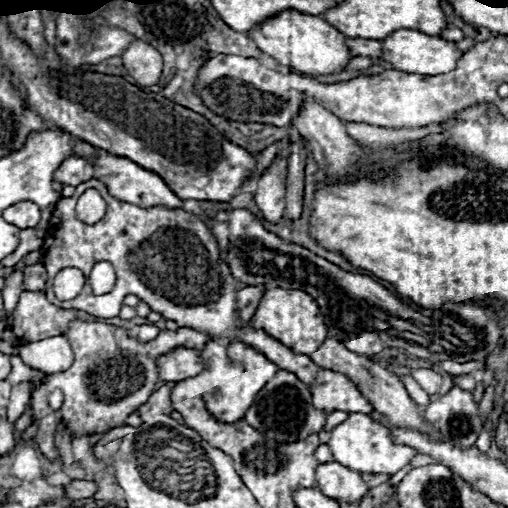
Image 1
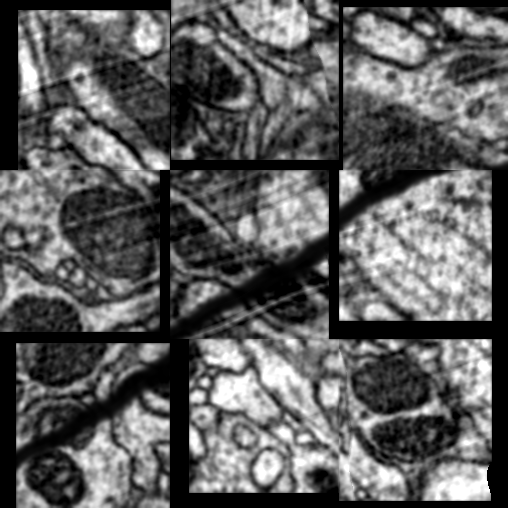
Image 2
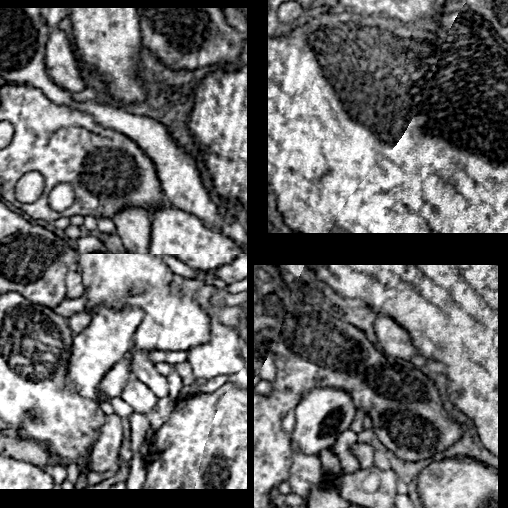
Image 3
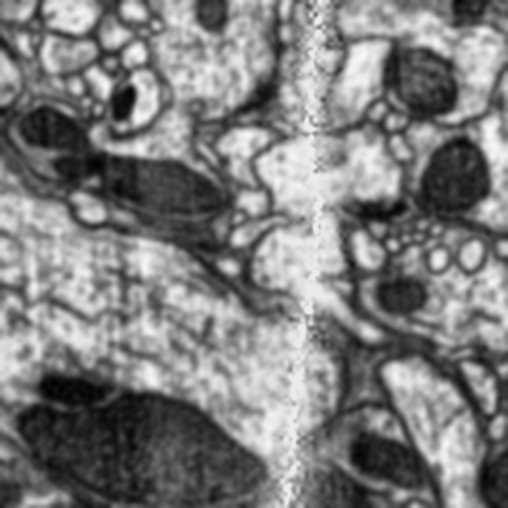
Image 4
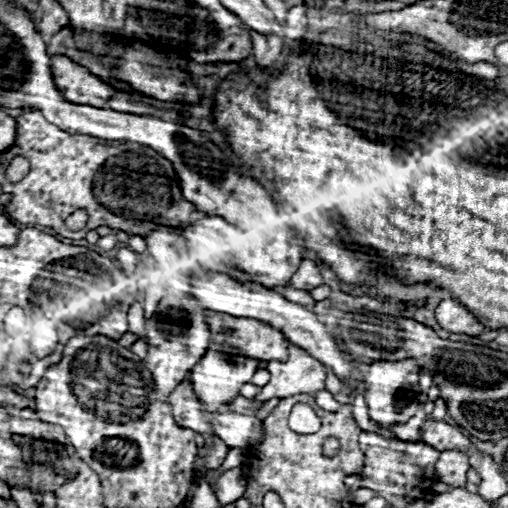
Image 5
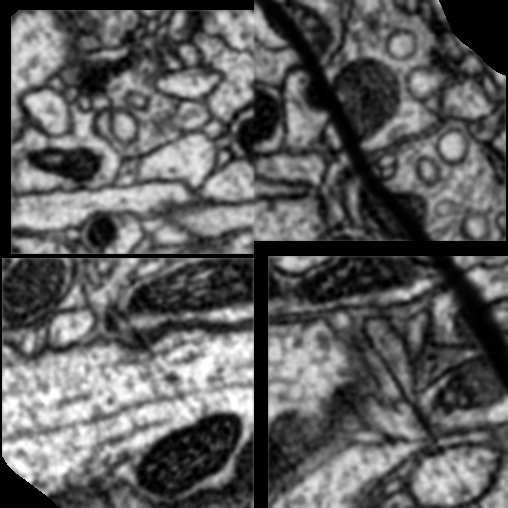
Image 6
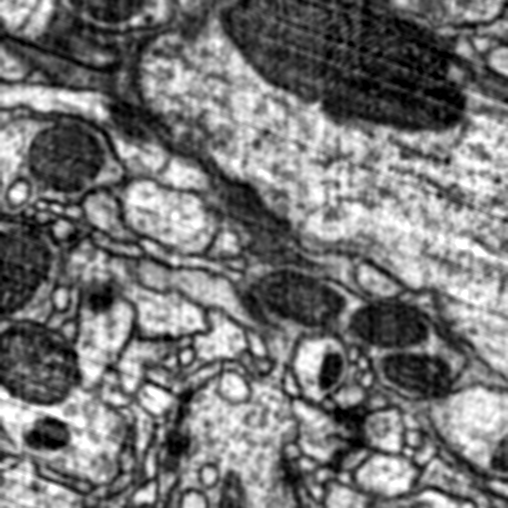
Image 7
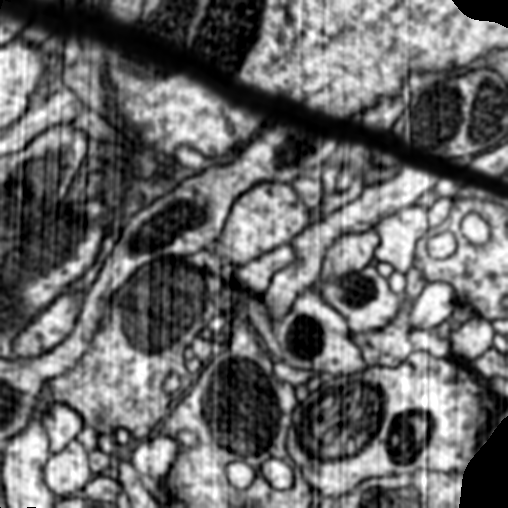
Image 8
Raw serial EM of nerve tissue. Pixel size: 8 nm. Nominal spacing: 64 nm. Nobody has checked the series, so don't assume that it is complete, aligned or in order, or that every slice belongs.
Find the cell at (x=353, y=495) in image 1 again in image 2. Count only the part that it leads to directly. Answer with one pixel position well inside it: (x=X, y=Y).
(x=205, y=416)

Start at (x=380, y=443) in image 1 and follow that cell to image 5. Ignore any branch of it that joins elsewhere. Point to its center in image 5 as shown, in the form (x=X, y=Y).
(x=303, y=375)

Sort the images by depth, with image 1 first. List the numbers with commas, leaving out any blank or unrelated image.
1, 6, 2, 8, 5, 7, 3, 4

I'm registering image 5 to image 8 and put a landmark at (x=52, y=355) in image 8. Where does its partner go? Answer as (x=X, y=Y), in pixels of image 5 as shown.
(x=65, y=102)

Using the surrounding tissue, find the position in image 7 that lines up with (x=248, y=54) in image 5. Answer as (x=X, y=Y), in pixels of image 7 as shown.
(x=176, y=20)

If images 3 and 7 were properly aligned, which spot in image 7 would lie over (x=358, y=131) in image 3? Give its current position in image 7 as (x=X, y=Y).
(x=281, y=90)

